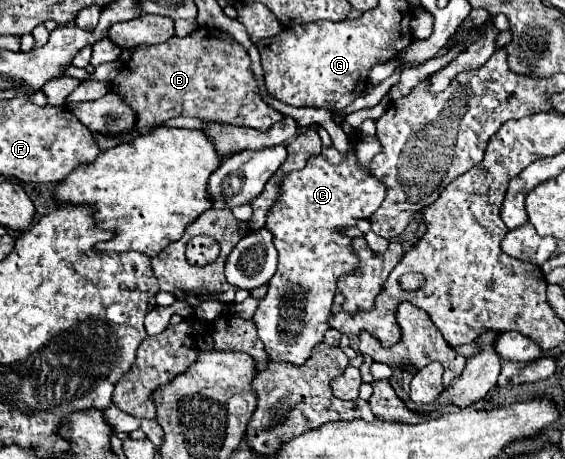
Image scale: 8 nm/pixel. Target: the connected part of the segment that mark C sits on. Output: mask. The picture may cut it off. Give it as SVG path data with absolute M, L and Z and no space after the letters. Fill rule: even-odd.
M350 136L348 156L342 156L334 146L322 148L316 158L308 160L308 166L304 170L288 174L288 178L284 178L282 182L280 202L276 202L276 206L268 214L268 222L264 228L274 234L274 246L278 248L280 256L278 272L268 282L268 294L260 302L252 320L258 328L258 338L264 342L264 350L272 362L300 366L310 358L312 348L322 342L324 332L330 328L328 314L332 310L332 298L336 294L336 280L340 274L352 272L358 264L358 258L350 248L350 238L340 234L340 230L346 226L354 226L358 218L370 218L384 200L384 184L372 178L368 170L358 168L354 156L354 142L356 136Z

